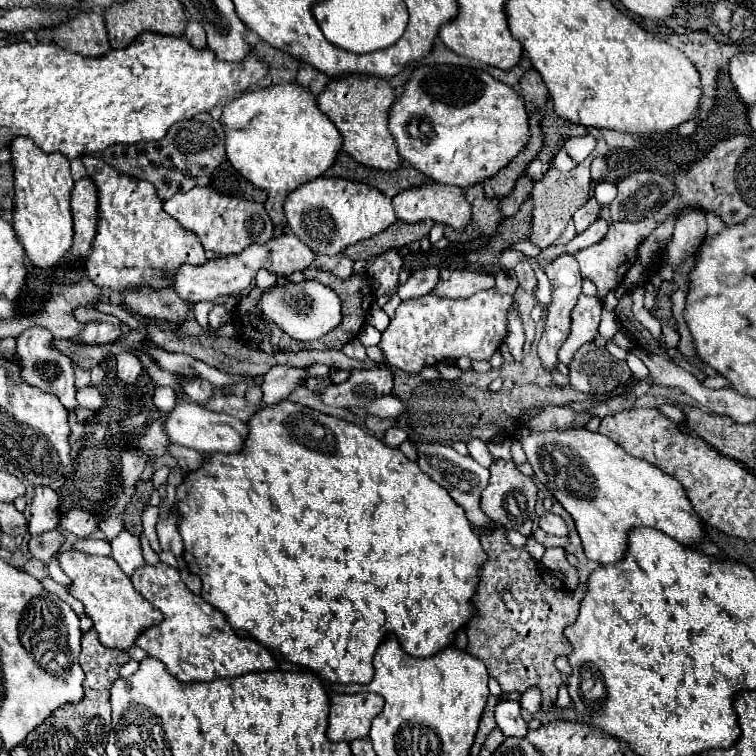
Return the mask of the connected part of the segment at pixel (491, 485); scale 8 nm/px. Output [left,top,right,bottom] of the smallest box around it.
[480,460,538,536]

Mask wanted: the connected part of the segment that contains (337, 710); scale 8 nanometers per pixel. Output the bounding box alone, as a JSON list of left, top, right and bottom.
[326,692,384,742]

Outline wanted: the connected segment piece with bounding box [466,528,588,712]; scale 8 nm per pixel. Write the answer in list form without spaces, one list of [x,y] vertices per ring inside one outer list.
[[[496,528],[492,534],[482,536],[482,548],[484,548],[484,552],[488,554],[488,560],[486,560],[486,564],[484,564],[482,570],[480,570],[480,578],[482,578],[482,580],[480,580],[478,592],[476,592],[476,596],[474,596],[476,616],[466,624],[466,634],[468,634],[468,654],[472,654],[474,658],[478,658],[478,660],[482,660],[482,662],[486,664],[490,676],[498,680],[498,684],[502,686],[502,692],[504,692],[504,694],[508,694],[508,692],[526,692],[526,690],[532,688],[532,686],[540,688],[540,692],[542,692],[542,712],[548,712],[548,710],[554,706],[554,702],[556,702],[556,692],[558,692],[558,688],[560,688],[562,684],[568,684],[568,676],[562,674],[562,672],[554,666],[554,660],[556,660],[558,656],[568,656],[568,654],[572,652],[570,642],[564,638],[564,628],[570,626],[570,624],[576,620],[580,602],[582,602],[582,598],[584,598],[588,586],[586,586],[586,584],[580,584],[576,590],[568,590],[568,588],[564,586],[564,582],[552,574],[552,570],[548,570],[544,564],[540,564],[540,562],[536,562],[532,556],[528,556],[524,548],[514,548],[514,546],[506,540],[506,532],[504,532],[504,528]]]

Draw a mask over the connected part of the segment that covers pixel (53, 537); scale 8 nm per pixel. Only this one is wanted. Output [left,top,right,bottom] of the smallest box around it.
[28,528,66,564]

